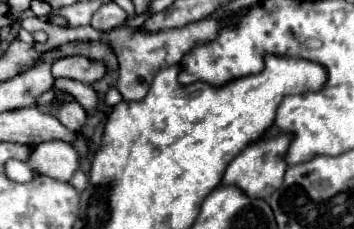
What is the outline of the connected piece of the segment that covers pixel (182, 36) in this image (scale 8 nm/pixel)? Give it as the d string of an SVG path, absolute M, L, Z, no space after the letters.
M204 19L204 21L194 21L188 23L186 27L172 29L172 31L160 31L160 33L144 33L140 29L130 29L130 27L114 27L108 37L102 41L112 43L118 63L120 63L120 79L116 83L116 89L120 91L122 99L132 103L132 101L142 101L152 85L154 75L170 65L176 65L184 53L188 53L196 43L204 43L216 37L216 31L220 25L224 25L228 19Z

